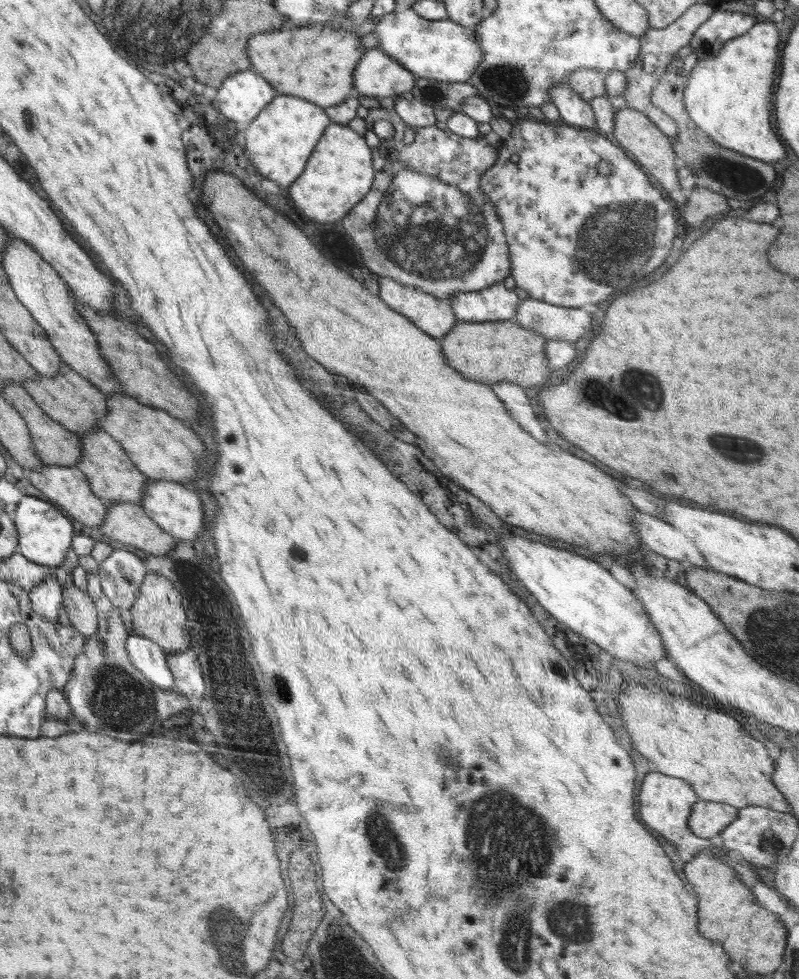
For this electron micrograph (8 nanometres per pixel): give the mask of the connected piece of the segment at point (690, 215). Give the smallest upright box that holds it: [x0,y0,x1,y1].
[678,186,731,228]

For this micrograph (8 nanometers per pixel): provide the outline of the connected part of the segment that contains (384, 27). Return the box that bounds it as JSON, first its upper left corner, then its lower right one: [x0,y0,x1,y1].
[373,8,483,83]

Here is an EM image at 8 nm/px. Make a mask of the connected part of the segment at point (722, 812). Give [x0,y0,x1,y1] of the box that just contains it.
[687,799,739,841]

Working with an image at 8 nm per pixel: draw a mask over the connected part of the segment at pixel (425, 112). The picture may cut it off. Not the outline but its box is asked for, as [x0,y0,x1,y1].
[394,96,437,144]

